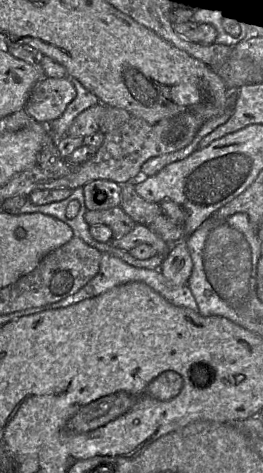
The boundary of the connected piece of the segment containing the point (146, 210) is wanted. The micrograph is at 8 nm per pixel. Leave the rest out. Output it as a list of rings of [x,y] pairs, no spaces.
[[[133,181],[121,185],[120,207],[136,224],[142,225],[149,225],[163,214],[159,203],[146,201],[136,193]]]

